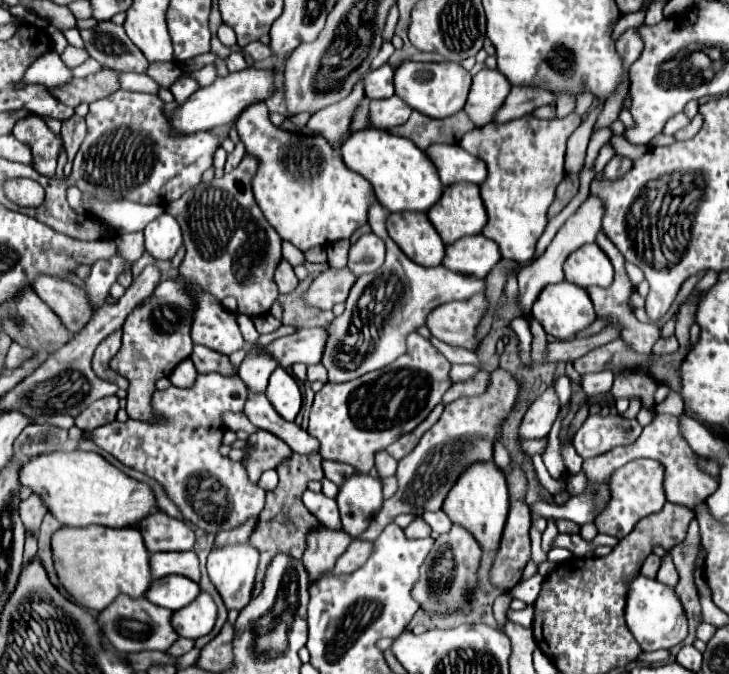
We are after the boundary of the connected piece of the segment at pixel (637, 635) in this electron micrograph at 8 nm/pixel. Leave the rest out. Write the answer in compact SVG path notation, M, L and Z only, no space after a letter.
M638 575L630 585L626 601L626 625L642 651L670 649L674 645L680 645L688 635L688 619L676 591L644 575Z

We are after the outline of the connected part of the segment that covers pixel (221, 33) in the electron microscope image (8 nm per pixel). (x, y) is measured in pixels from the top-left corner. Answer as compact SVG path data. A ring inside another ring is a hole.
M222 23L222 25L218 27L218 39L220 39L222 45L232 47L232 45L236 43L236 33L234 33L226 23Z

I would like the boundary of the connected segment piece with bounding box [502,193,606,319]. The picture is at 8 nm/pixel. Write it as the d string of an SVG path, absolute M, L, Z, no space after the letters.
M590 193L588 199L576 209L576 213L566 219L566 223L560 227L560 231L556 233L556 237L552 239L552 243L548 245L548 249L546 249L538 259L534 259L534 261L530 263L530 267L522 267L522 269L520 269L520 273L518 273L518 277L520 277L520 305L506 303L504 313L502 313L504 319L516 319L516 317L520 317L522 313L528 313L528 311L532 309L534 301L538 299L540 291L542 291L548 283L556 283L556 281L560 283L560 281L564 281L562 263L566 261L566 257L568 257L572 251L576 251L576 249L582 247L584 243L592 243L592 241L596 239L596 235L598 235L598 231L600 231L600 227L602 227L604 211L606 211L604 201L602 201L598 195L592 195L592 193Z

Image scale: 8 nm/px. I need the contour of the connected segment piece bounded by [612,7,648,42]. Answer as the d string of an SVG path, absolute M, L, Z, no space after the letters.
M648 7L646 9L642 9L642 11L622 15L613 30L612 38L614 42L617 41L617 39L626 29L630 27L637 28L642 25L645 19L647 9Z

